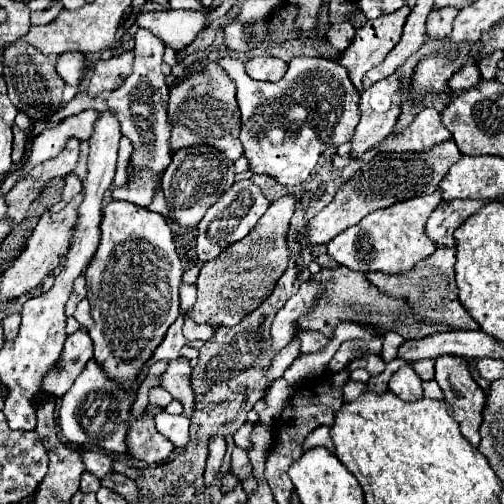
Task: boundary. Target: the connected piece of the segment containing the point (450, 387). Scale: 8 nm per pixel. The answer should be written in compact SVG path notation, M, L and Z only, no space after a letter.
M439 356L435 360L435 380L445 394L445 402L451 406L455 420L461 426L463 436L473 444L479 446L479 424L481 424L481 410L485 404L485 390L473 380L467 360L461 356Z

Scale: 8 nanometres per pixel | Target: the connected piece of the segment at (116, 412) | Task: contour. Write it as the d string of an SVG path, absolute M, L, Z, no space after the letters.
M89 360L89 366L81 376L77 376L73 388L61 398L59 408L59 426L61 434L73 442L73 444L89 444L99 446L109 452L125 452L125 436L127 436L127 418L129 418L131 402L125 392L121 392L95 364L95 360Z

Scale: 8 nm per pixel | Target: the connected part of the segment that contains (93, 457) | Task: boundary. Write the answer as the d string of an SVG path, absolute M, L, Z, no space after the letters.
M83 450L81 452L81 458L83 458L83 464L85 464L85 470L91 472L93 476L97 478L103 478L105 474L111 472L111 458L103 452L97 452L97 450Z

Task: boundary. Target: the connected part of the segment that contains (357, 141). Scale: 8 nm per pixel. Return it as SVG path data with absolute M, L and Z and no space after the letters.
M389 76L361 94L359 124L351 136L351 158L363 156L371 146L387 138L397 122L403 100L403 84Z

